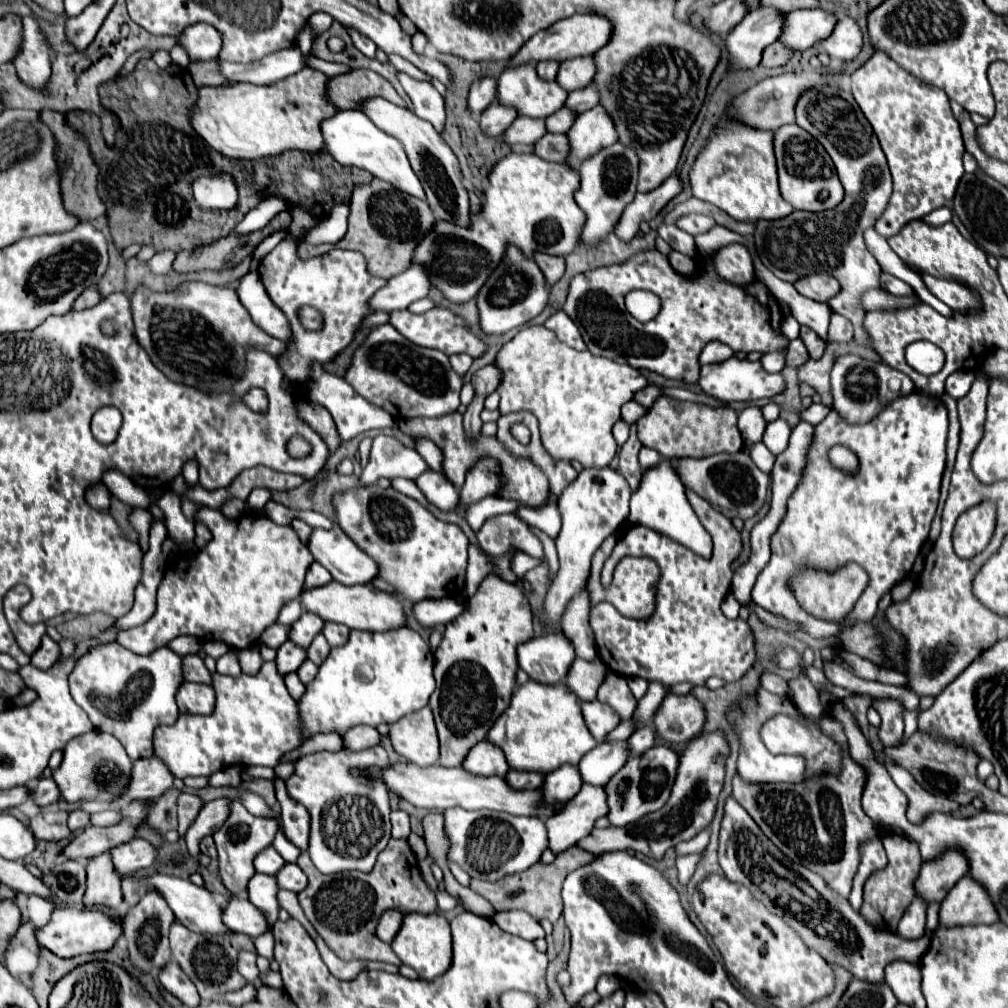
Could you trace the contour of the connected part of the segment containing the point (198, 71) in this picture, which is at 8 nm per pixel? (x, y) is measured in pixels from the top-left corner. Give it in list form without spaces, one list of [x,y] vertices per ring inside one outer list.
[[[206,60],[206,62],[190,62],[188,72],[192,74],[192,80],[196,86],[216,86],[226,84],[226,78],[220,72],[218,60]]]

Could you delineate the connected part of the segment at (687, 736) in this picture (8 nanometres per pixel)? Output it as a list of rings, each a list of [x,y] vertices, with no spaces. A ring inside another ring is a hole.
[[[668,694],[654,714],[654,726],[660,738],[670,744],[686,744],[702,732],[706,712],[694,694]]]

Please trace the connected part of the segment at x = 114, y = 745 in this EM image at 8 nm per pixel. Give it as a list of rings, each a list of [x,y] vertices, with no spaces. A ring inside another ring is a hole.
[[[92,730],[66,744],[64,760],[52,778],[66,802],[116,802],[130,784],[130,770],[132,760],[124,746],[112,734]]]

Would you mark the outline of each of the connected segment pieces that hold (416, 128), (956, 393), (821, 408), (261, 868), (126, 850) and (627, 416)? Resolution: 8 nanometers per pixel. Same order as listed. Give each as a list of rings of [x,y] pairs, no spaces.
[[[374,98],[364,102],[362,112],[376,124],[380,126],[380,130],[392,134],[394,138],[398,138],[404,144],[404,150],[410,158],[410,164],[414,168],[414,172],[418,174],[428,204],[436,216],[436,220],[446,220],[446,222],[454,222],[458,226],[468,228],[470,226],[470,206],[468,206],[468,192],[462,184],[462,172],[458,166],[458,160],[454,156],[454,152],[450,150],[450,146],[442,140],[440,134],[436,134],[436,130],[432,130],[430,122],[422,122],[420,118],[416,118],[416,114],[412,114],[410,110],[404,110],[400,106],[394,106],[390,102],[386,102],[384,98]]]
[[[960,370],[960,372],[954,372],[948,380],[946,380],[946,392],[954,398],[954,400],[960,400],[966,396],[966,392],[970,390],[970,384],[972,384],[972,372],[970,370]]]
[[[813,403],[802,412],[802,416],[804,416],[804,420],[810,422],[810,424],[820,424],[820,422],[826,418],[826,414],[828,414],[830,410],[831,408],[824,406],[822,403]]]
[[[268,846],[266,850],[262,850],[262,852],[256,856],[256,860],[254,860],[256,872],[260,872],[260,874],[270,874],[270,876],[274,876],[284,864],[286,864],[284,858],[276,852],[274,846]]]
[[[144,838],[124,842],[110,850],[112,864],[120,874],[132,874],[142,868],[150,868],[156,858],[154,854],[156,854],[156,848]]]
[[[630,400],[630,402],[626,402],[626,404],[622,406],[622,420],[628,422],[628,424],[634,424],[634,422],[636,422],[638,418],[642,418],[646,412],[648,412],[648,410],[646,410],[642,404],[638,404],[636,400]]]

